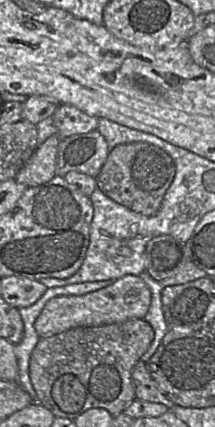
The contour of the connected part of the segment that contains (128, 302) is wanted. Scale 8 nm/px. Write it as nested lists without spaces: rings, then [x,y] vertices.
[[[126,275],[110,286],[84,295],[59,296],[50,299],[37,317],[34,328],[40,338],[50,337],[76,327],[98,327],[144,319],[152,301],[152,293],[141,276]]]

